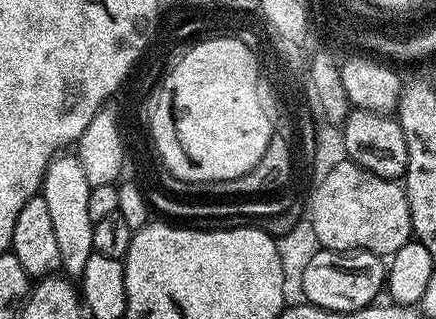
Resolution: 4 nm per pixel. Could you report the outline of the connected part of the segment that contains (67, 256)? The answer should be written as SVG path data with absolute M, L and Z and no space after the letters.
M60 152L52 159L44 172L42 197L50 208L50 220L54 224L54 237L58 240L59 269L68 276L79 276L86 268L86 260L94 253L94 228L90 220L90 192L92 186L86 180L82 164L72 152Z

